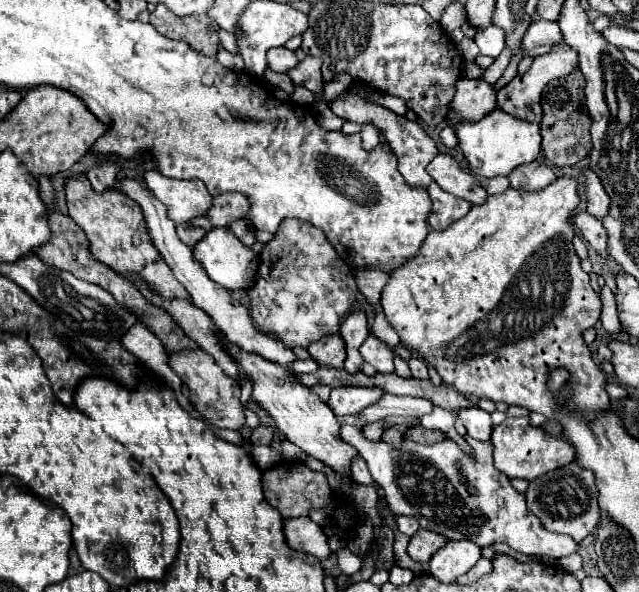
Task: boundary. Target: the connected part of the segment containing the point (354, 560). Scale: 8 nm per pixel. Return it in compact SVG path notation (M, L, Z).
M348 547L342 548L336 554L336 558L339 569L346 575L352 575L361 568L361 557L352 553Z

